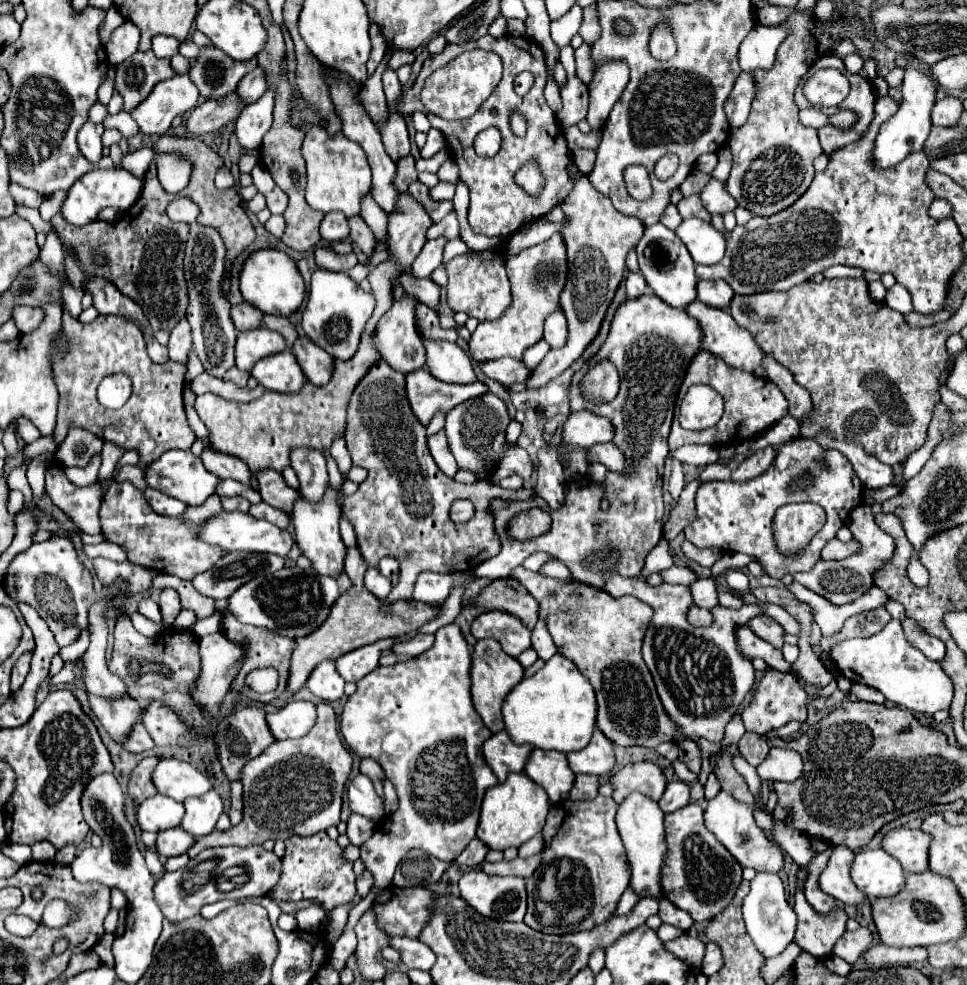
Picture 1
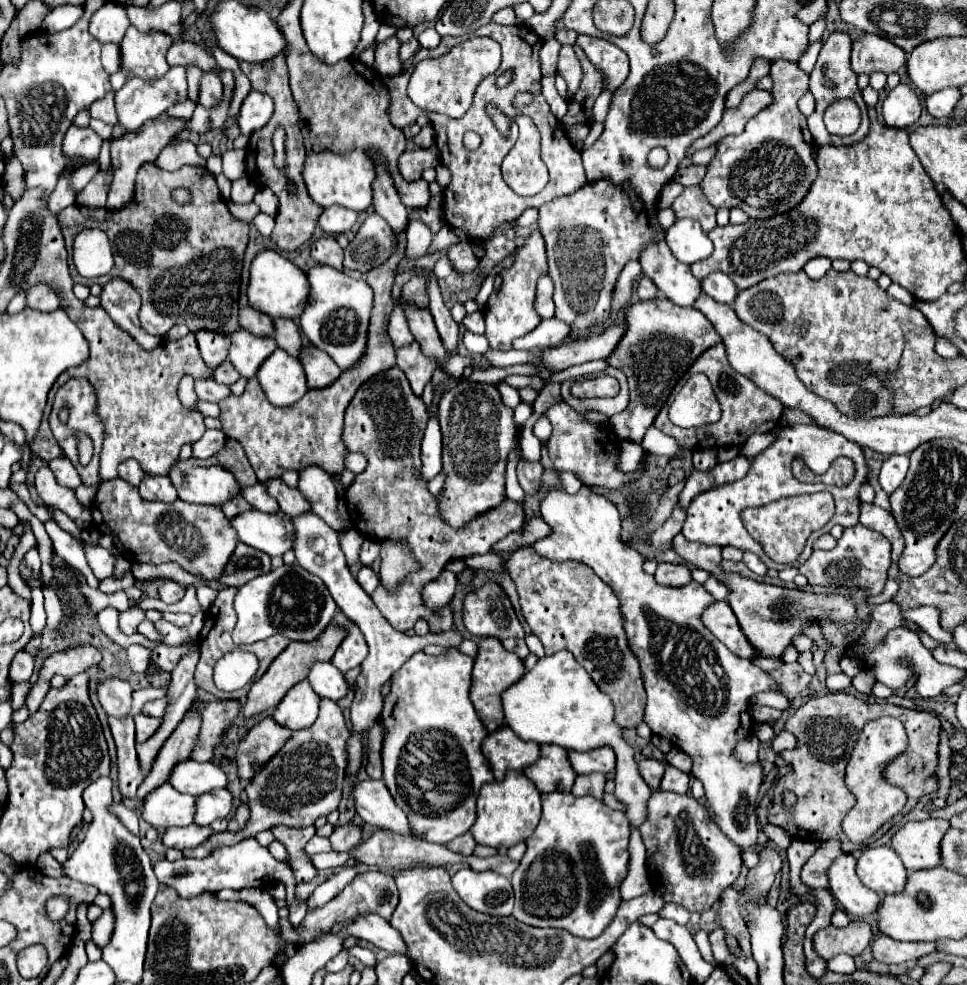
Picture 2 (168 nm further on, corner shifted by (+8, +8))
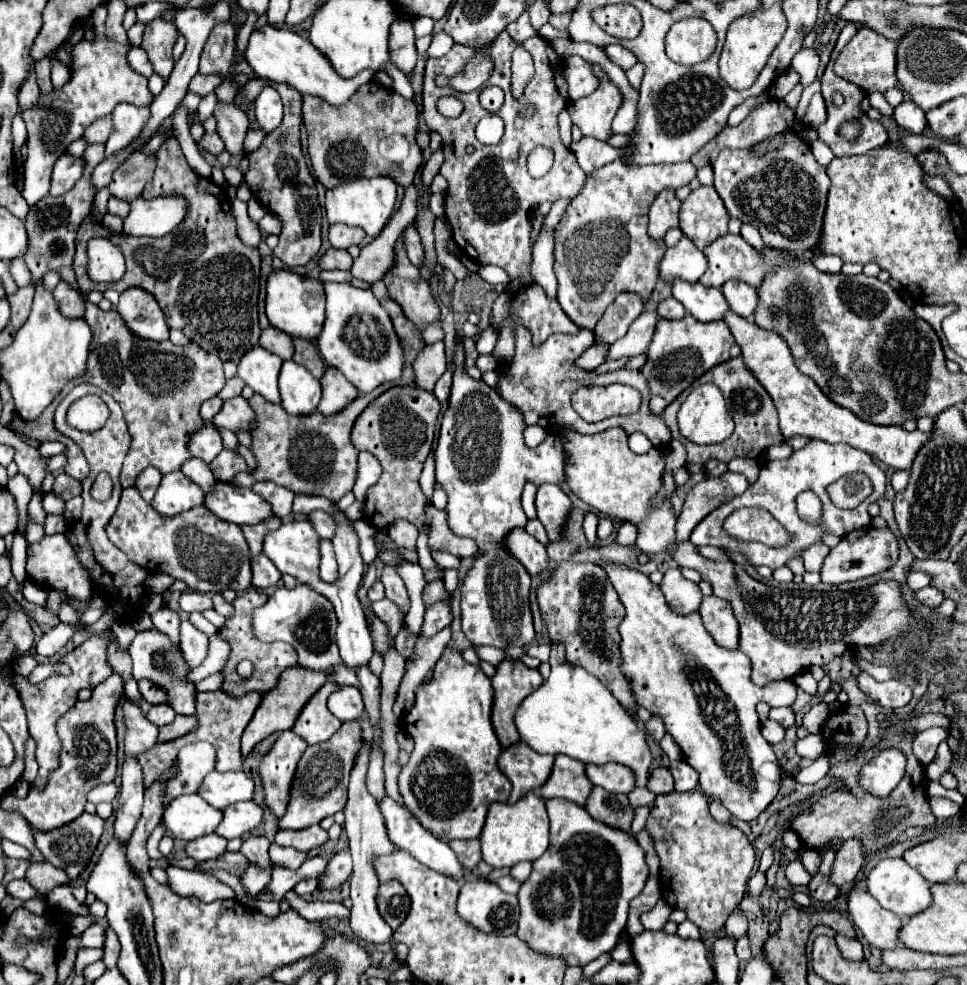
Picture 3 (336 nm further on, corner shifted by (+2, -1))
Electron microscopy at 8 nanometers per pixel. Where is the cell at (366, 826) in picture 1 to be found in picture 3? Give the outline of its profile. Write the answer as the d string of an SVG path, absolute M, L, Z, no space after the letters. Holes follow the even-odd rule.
M344 849L334 857L330 857L324 875L318 879L318 889L328 891L340 887L350 877L350 873L352 873L352 859L350 859L350 851Z

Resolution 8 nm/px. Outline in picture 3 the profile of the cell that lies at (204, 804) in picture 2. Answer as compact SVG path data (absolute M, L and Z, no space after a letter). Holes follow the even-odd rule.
M242 801L230 805L224 809L224 819L218 825L216 833L226 839L244 837L262 823L262 817L264 817L264 809L254 801Z

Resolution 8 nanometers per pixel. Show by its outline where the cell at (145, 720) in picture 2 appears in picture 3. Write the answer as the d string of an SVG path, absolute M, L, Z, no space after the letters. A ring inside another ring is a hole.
M176 715L176 719L170 725L160 727L160 741L178 739L178 737L194 731L194 727L198 727L198 719L186 717L186 715Z

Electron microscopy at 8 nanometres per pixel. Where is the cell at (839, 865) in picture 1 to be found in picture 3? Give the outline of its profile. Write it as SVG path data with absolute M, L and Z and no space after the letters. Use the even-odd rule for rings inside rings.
M854 887L848 895L848 913L854 925L862 931L866 941L880 949L898 947L898 933L902 929L902 919L892 911L880 907L880 903L868 893Z

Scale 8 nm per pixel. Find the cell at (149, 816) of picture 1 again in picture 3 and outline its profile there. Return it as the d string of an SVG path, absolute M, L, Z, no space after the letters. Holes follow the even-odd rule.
M182 795L164 811L164 825L176 839L194 841L216 831L222 811L210 807L200 795Z

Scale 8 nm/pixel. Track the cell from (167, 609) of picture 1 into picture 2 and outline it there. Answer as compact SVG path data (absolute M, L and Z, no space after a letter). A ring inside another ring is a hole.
M166 580L166 582L162 582L162 584L158 586L158 598L160 598L162 602L166 602L166 604L174 604L174 602L178 602L182 596L184 596L184 588L178 586L178 584L172 582L172 580Z

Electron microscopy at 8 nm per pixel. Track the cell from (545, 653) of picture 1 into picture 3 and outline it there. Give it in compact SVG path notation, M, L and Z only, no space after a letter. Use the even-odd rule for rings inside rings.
M532 643L526 651L528 655L540 659L540 661L548 661L548 655L550 655L550 645L538 645L538 643Z

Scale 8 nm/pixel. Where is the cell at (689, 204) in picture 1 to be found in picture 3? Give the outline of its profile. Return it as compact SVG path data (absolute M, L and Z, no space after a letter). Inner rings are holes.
M698 187L686 201L682 201L680 229L700 249L726 235L728 221L730 215L714 187Z

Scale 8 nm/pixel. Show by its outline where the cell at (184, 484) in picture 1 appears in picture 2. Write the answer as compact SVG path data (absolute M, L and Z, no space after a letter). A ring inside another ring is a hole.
M196 458L176 460L168 478L178 490L178 498L190 504L224 504L236 494L240 486L236 478L218 462L202 462Z

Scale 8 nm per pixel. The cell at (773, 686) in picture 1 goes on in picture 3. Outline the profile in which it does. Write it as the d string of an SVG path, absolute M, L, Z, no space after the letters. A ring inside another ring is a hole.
M780 707L780 709L770 709L770 719L778 721L784 729L794 725L794 711L790 707Z

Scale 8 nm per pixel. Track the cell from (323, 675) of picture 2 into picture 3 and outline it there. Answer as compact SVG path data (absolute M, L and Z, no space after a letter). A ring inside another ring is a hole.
M340 687L328 699L328 709L342 721L356 721L364 711L364 703L360 691L356 687Z

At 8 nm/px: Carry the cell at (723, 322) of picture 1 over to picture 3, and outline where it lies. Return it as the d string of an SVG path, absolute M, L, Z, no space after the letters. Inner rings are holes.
M732 311L726 313L724 321L730 325L732 335L742 349L742 357L744 357L748 369L756 375L756 379L762 383L762 387L774 399L774 405L780 415L780 433L782 433L784 441L788 441L790 437L796 437L796 435L806 435L806 437L822 439L828 443L848 443L856 449L876 455L880 461L884 461L886 465L890 465L894 469L908 469L912 465L918 449L932 437L932 433L904 431L898 425L888 425L888 427L872 425L868 421L854 417L852 411L838 407L834 401L830 401L820 391L820 387L814 383L814 379L810 379L798 371L788 343L778 333L760 329L754 321L746 321L744 317L734 315Z

